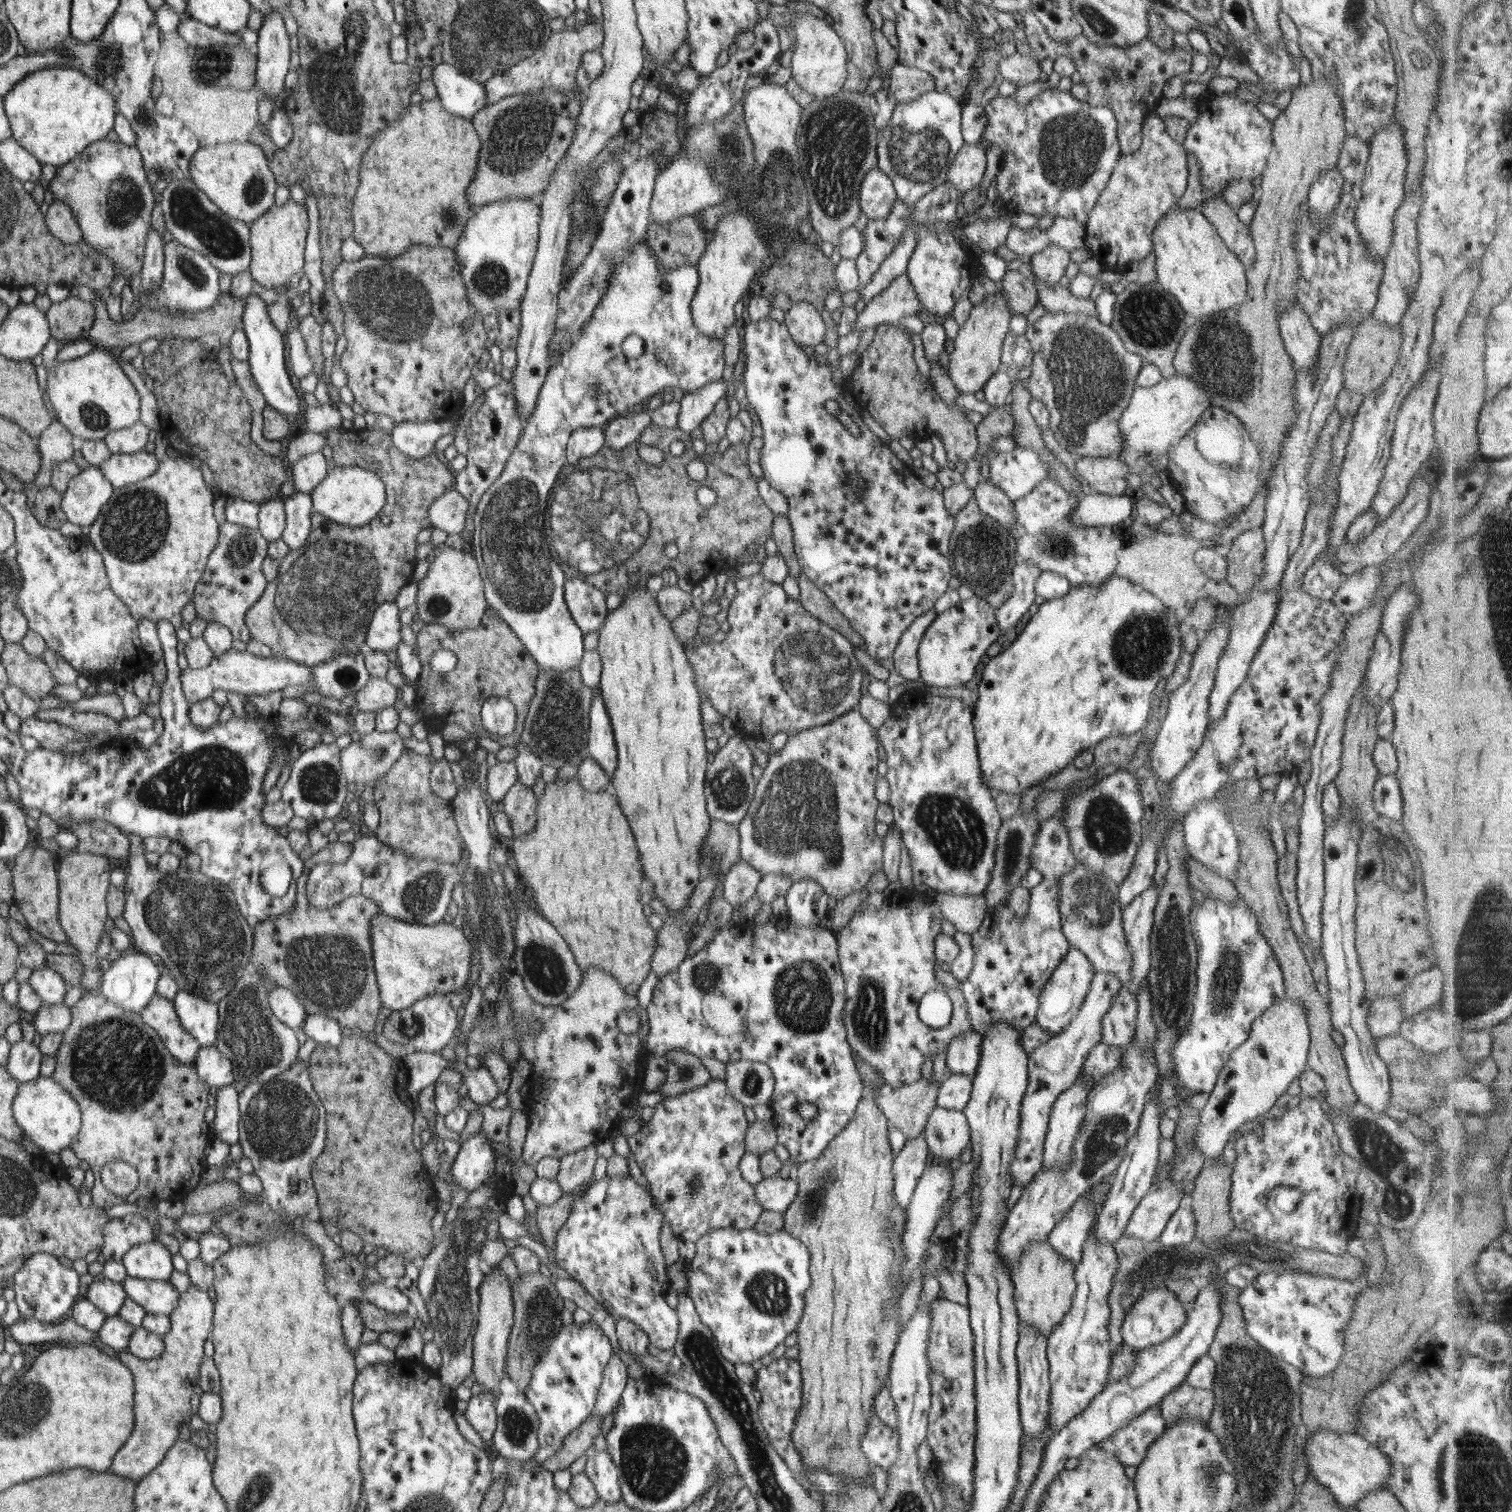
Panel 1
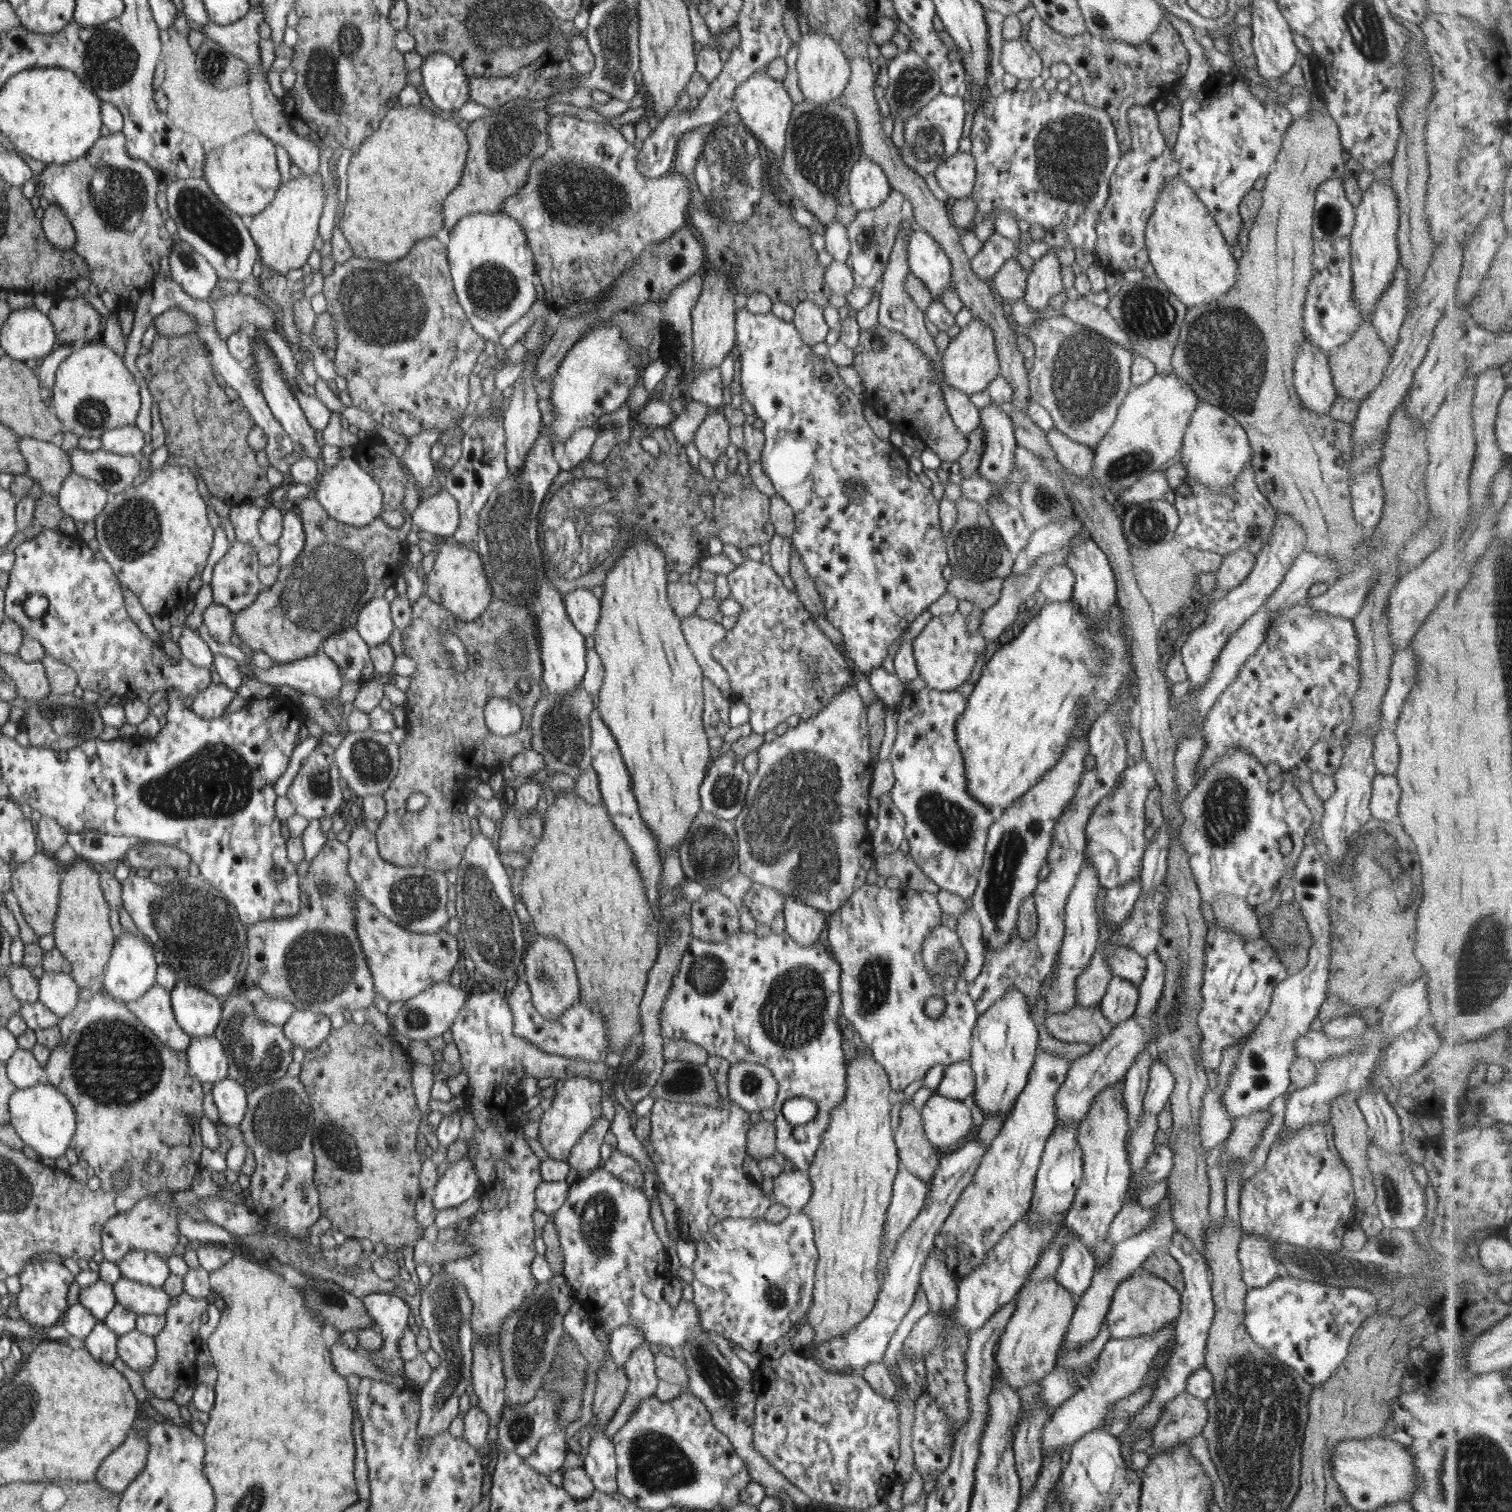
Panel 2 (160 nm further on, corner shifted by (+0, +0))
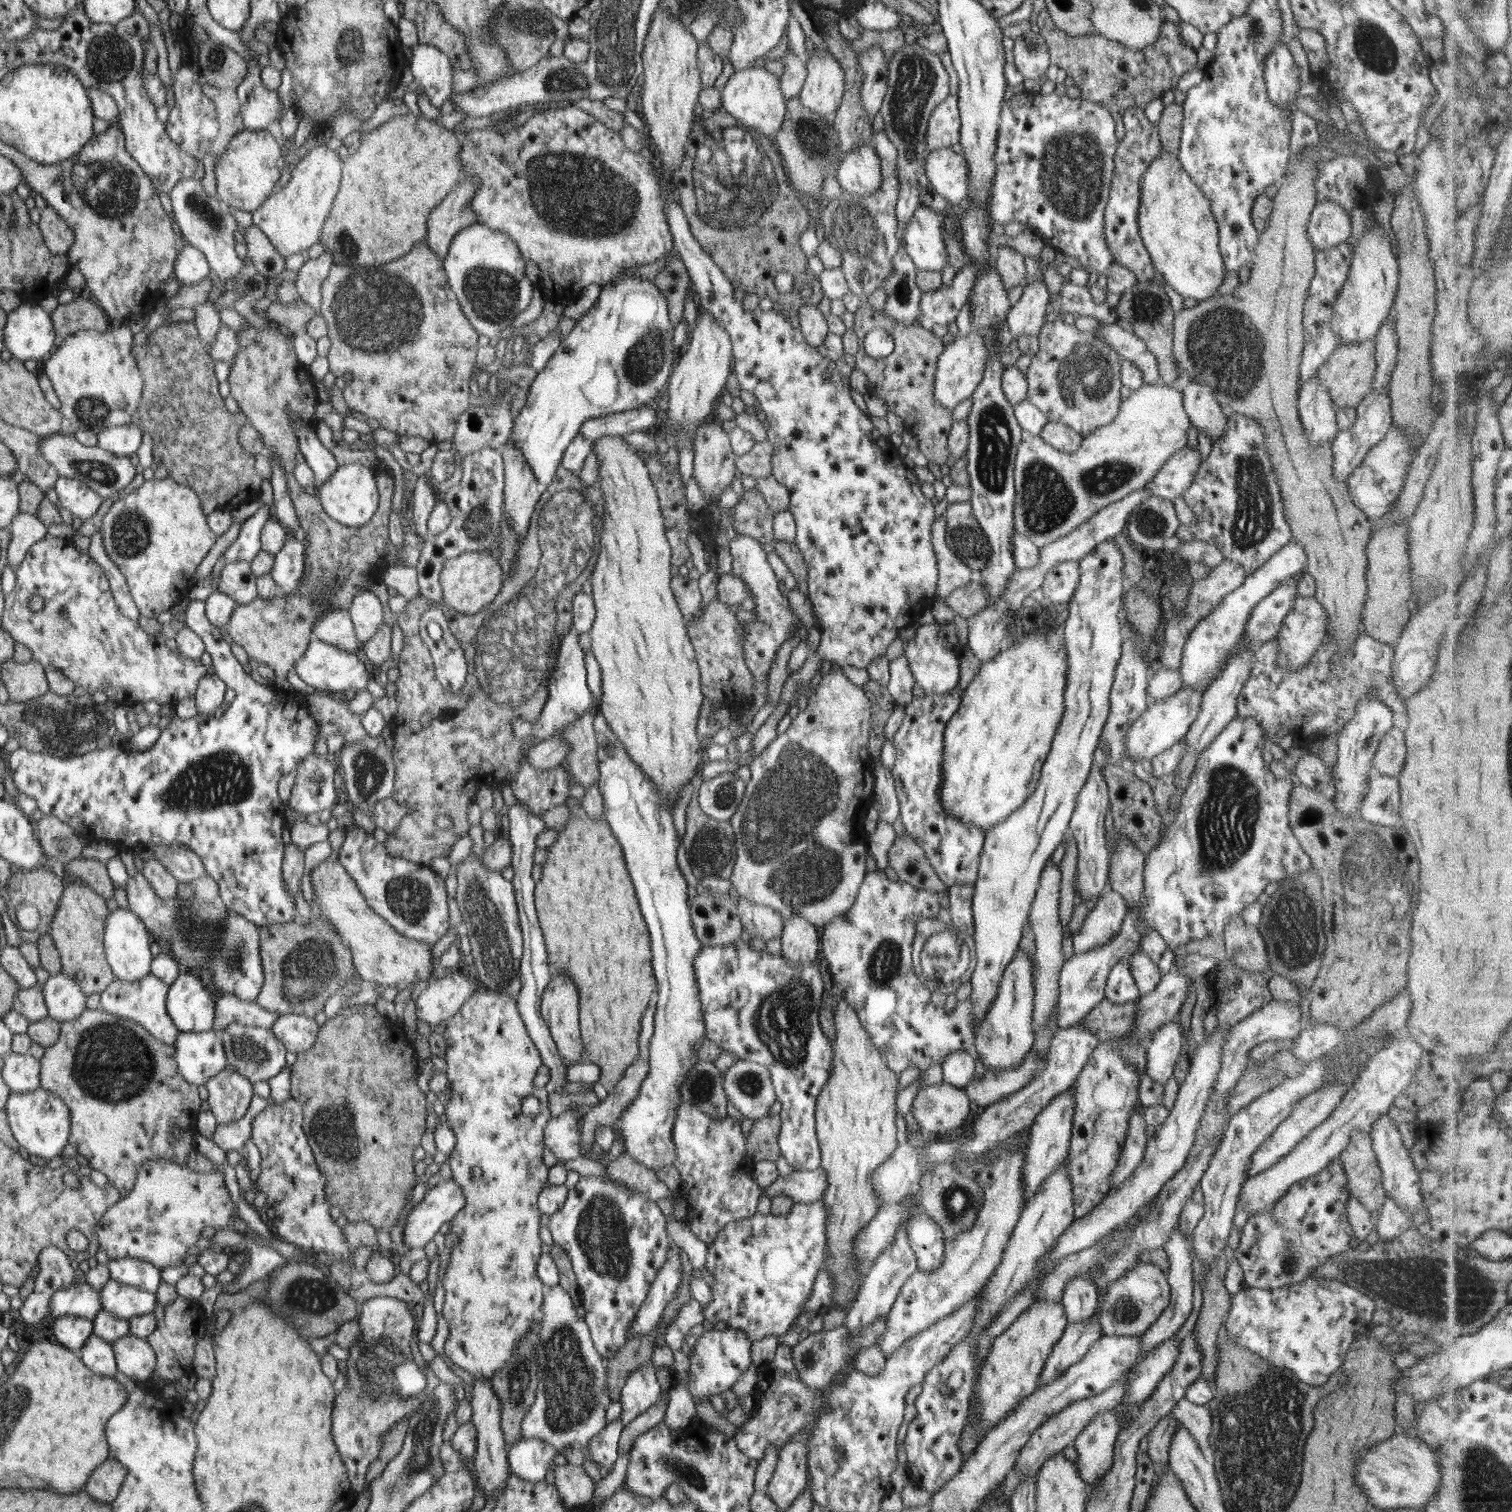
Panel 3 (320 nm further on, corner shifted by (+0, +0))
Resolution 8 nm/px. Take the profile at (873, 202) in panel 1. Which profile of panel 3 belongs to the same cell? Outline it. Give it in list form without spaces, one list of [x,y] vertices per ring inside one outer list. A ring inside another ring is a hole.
[[[860,145],[846,152],[835,178],[850,194],[872,194],[881,183],[880,159],[870,145]]]

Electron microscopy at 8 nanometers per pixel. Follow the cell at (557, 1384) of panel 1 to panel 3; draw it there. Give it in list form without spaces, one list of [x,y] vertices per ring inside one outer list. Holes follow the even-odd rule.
[[[520,1439],[508,1447],[509,1469],[526,1482],[544,1481],[550,1462],[561,1461],[560,1453],[539,1439]]]

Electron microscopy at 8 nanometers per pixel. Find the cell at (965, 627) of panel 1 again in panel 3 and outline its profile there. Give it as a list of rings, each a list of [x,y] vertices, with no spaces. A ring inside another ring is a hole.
[[[953,621],[934,622],[927,625],[918,625],[917,629],[916,636],[908,642],[908,647],[904,651],[915,684],[921,686],[927,694],[950,692],[958,685],[958,680],[960,680],[958,668],[961,648],[955,624],[953,624]]]

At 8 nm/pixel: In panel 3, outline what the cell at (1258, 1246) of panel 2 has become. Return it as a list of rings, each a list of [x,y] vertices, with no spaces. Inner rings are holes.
[[[1336,1158],[1314,1176],[1291,1185],[1271,1211],[1250,1216],[1243,1226],[1240,1244],[1235,1254],[1238,1264],[1242,1267],[1245,1284],[1260,1289],[1284,1288],[1310,1279],[1313,1268],[1331,1260],[1335,1254],[1348,1251],[1354,1237],[1352,1225],[1348,1220],[1349,1197],[1346,1173],[1342,1161]]]

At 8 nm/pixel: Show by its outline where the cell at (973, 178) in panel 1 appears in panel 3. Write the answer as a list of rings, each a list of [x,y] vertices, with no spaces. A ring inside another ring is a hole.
[[[946,147],[932,151],[925,161],[926,178],[934,192],[942,195],[949,207],[960,207],[967,198],[970,179],[964,156]]]

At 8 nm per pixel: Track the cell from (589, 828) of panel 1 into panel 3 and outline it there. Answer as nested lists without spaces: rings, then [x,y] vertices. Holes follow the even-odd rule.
[[[572,807],[565,828],[546,851],[542,878],[535,884],[535,908],[548,964],[568,975],[579,990],[580,1020],[588,1053],[586,1061],[600,1066],[599,1082],[611,1093],[626,1069],[642,1053],[638,1047],[640,1021],[657,991],[649,930],[634,896],[622,848],[604,817],[592,820],[583,807]]]

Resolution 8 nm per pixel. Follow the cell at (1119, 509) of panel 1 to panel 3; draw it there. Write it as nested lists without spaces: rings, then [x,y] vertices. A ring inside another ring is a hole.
[[[1186,445],[1164,463],[1144,490],[1150,494],[1150,497],[1170,501],[1182,497],[1191,486],[1202,462],[1200,450]]]

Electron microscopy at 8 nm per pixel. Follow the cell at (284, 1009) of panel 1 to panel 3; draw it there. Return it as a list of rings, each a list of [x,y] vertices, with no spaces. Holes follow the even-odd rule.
[[[235,994],[222,995],[216,1007],[213,1030],[220,1033],[233,1022],[239,1022],[247,1027],[270,1029],[278,1017],[277,1012],[270,1012],[262,1008],[257,1001],[244,1000]]]

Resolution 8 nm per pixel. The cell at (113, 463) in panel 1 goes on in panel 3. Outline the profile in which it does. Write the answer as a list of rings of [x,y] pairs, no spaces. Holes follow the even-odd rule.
[[[58,433],[42,438],[39,447],[43,458],[58,471],[60,477],[78,479],[87,484],[92,491],[100,494],[104,500],[124,490],[137,475],[136,466],[132,464],[130,457],[118,457],[113,452],[104,450],[98,445],[81,444],[73,433],[67,435]]]

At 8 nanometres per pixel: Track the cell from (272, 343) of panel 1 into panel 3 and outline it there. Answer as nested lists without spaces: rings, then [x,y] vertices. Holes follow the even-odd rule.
[[[296,421],[296,428],[298,428],[298,440],[303,450],[302,454],[315,474],[313,490],[316,491],[335,474],[336,467],[339,465],[334,459],[334,454],[322,445],[315,430],[304,428],[304,425],[300,425],[300,421]]]

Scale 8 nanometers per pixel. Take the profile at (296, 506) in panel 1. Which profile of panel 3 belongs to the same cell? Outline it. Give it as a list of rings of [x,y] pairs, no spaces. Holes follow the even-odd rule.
[[[288,531],[283,548],[274,556],[270,574],[281,588],[281,595],[291,594],[299,587],[305,570],[304,547],[304,540]]]

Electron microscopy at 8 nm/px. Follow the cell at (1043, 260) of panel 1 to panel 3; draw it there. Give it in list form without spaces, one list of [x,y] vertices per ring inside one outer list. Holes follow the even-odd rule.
[[[1044,280],[1026,283],[1021,298],[1013,304],[1007,314],[1005,324],[1016,339],[1021,336],[1039,336],[1045,324],[1044,316],[1050,307],[1050,293]]]

